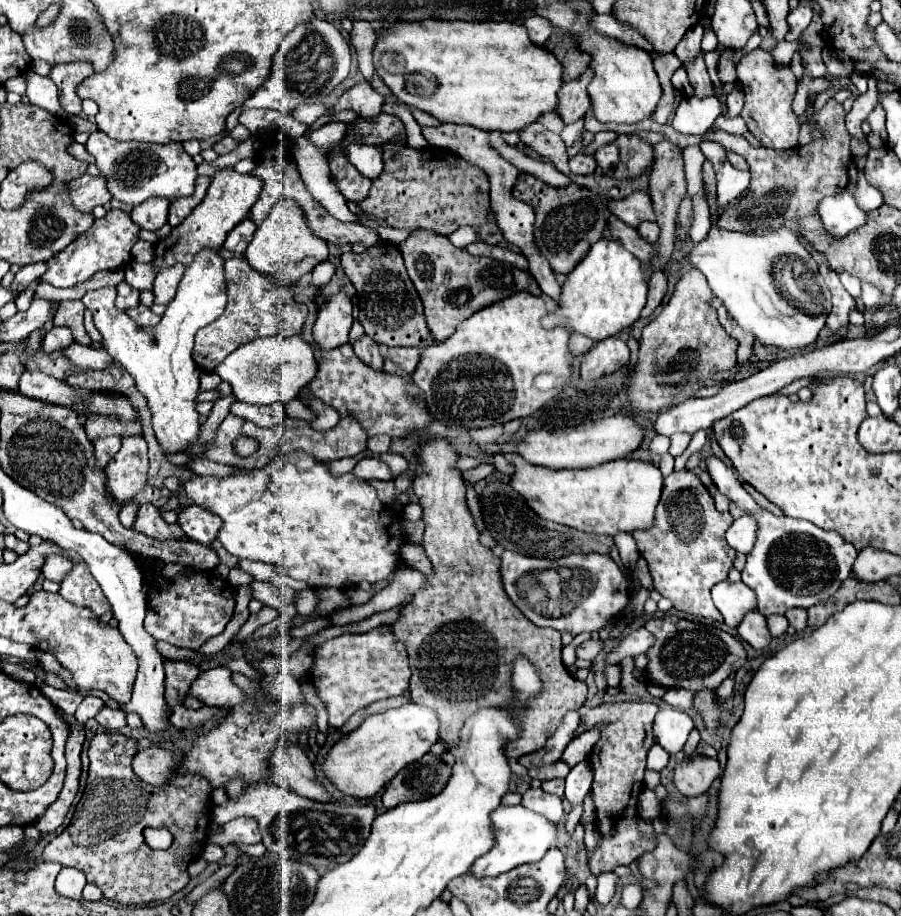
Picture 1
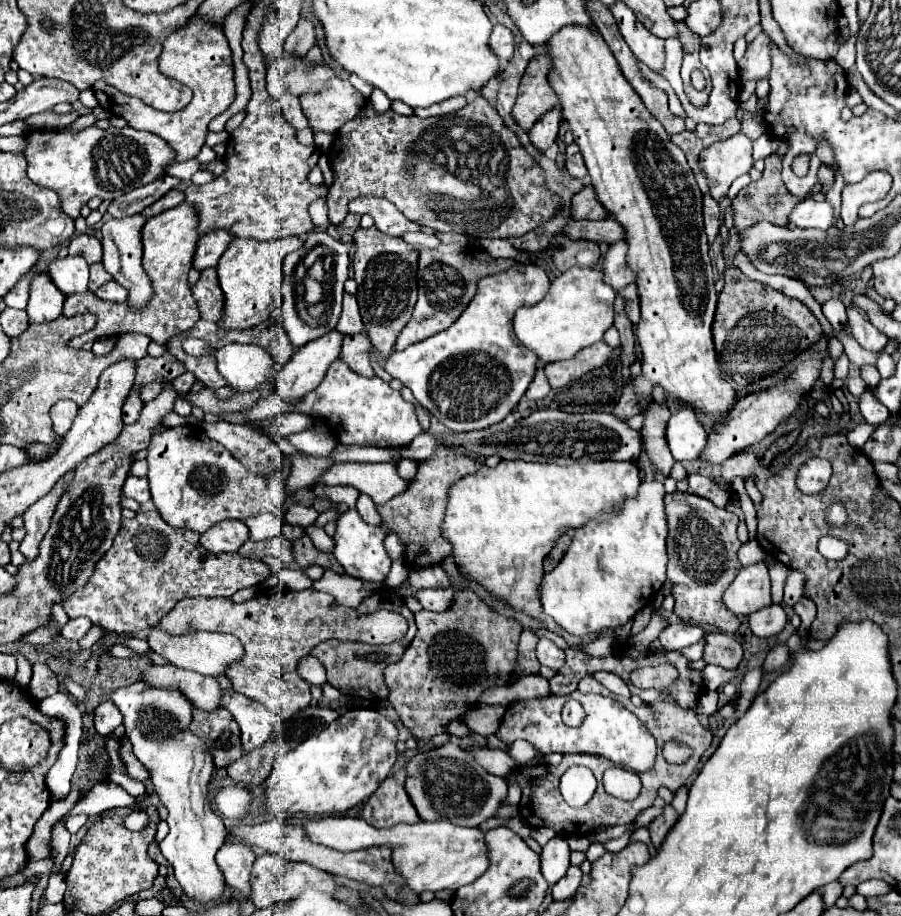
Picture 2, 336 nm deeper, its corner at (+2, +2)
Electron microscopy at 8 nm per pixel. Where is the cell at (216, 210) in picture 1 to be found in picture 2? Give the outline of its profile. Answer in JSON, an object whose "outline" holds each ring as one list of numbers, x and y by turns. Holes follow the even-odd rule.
{"outline":[[180,204,174,210,166,210,154,218,148,218,142,226,142,266,152,282,152,298,146,308,140,308,140,312,134,312,128,302,110,302,100,300,92,292,78,292,68,294,64,300,64,316,74,316,80,312,94,312,98,316,98,324,78,336,68,340,72,348,80,348,84,342,94,342,102,336,118,336,124,332,140,332,148,334,152,340,166,344,172,336,182,334,190,330,198,322,198,304,190,292,188,282,188,270,190,270,190,256,194,254,194,244,198,242,198,232,194,232,194,208,188,204]]}

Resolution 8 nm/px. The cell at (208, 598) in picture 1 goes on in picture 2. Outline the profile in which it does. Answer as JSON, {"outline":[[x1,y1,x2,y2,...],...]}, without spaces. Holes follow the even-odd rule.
{"outline":[[154,626,152,634,148,636,150,648,164,656,172,666,194,670,198,674,206,676,222,676,228,666,236,664,244,656,244,648,238,638,232,634,222,634,222,632,192,632,190,636,166,636,164,632,158,632,158,626]]}

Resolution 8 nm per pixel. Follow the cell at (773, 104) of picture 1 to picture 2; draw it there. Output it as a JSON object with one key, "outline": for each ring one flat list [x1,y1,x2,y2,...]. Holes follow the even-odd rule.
{"outline":[[734,134,734,136,730,136,728,140,722,140,722,142,716,142,716,144,712,144,712,146,708,146,708,148,704,148,702,152,700,152,700,170,702,170,702,174,706,176,706,180,708,180,708,188,710,188,710,194,712,194,712,198,716,200,716,202,720,202,726,194,728,194,728,188,730,188,730,184,738,178,738,176,742,176,742,174,746,174,750,168,752,168,752,140,748,138,748,136,744,136,744,134]]}

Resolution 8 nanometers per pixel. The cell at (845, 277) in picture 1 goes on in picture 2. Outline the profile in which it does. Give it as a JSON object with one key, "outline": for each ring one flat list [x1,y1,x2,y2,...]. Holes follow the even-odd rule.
{"outline":[[804,200,802,204,796,204,794,210,788,216,790,226,796,228,820,228,820,230,828,230,830,226,834,226,834,218,832,218,832,206,828,204,828,200]]}

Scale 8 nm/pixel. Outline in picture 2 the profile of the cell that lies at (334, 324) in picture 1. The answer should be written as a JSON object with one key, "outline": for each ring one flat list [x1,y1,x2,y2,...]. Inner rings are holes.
{"outline":[[338,330,312,340,298,348,292,360,278,372,276,394,286,404,294,404,300,396,312,392,326,376,328,366,338,358,338,348,342,346,342,334]]}

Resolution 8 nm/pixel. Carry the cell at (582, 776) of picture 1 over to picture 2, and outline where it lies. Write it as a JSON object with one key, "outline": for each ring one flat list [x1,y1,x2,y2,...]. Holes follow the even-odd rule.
{"outline":[[552,838,540,852,541,872,550,885,556,884,570,866,571,850,566,841]]}

